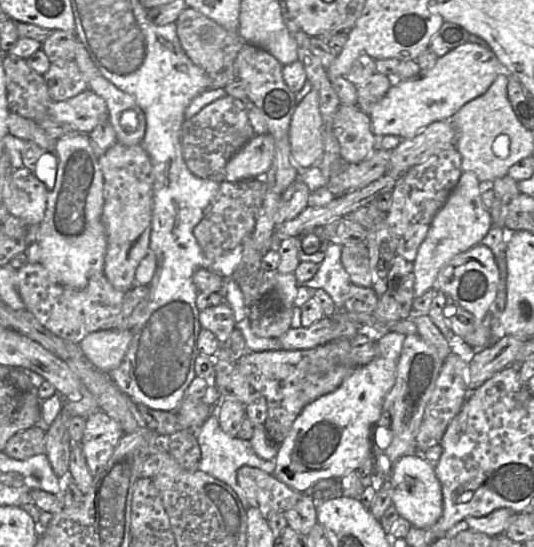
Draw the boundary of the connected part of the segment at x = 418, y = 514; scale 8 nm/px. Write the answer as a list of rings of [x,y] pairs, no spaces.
[[[421,454],[401,457],[393,466],[388,478],[392,488],[392,503],[399,514],[412,526],[427,528],[434,525],[443,512],[441,484],[431,466]]]

